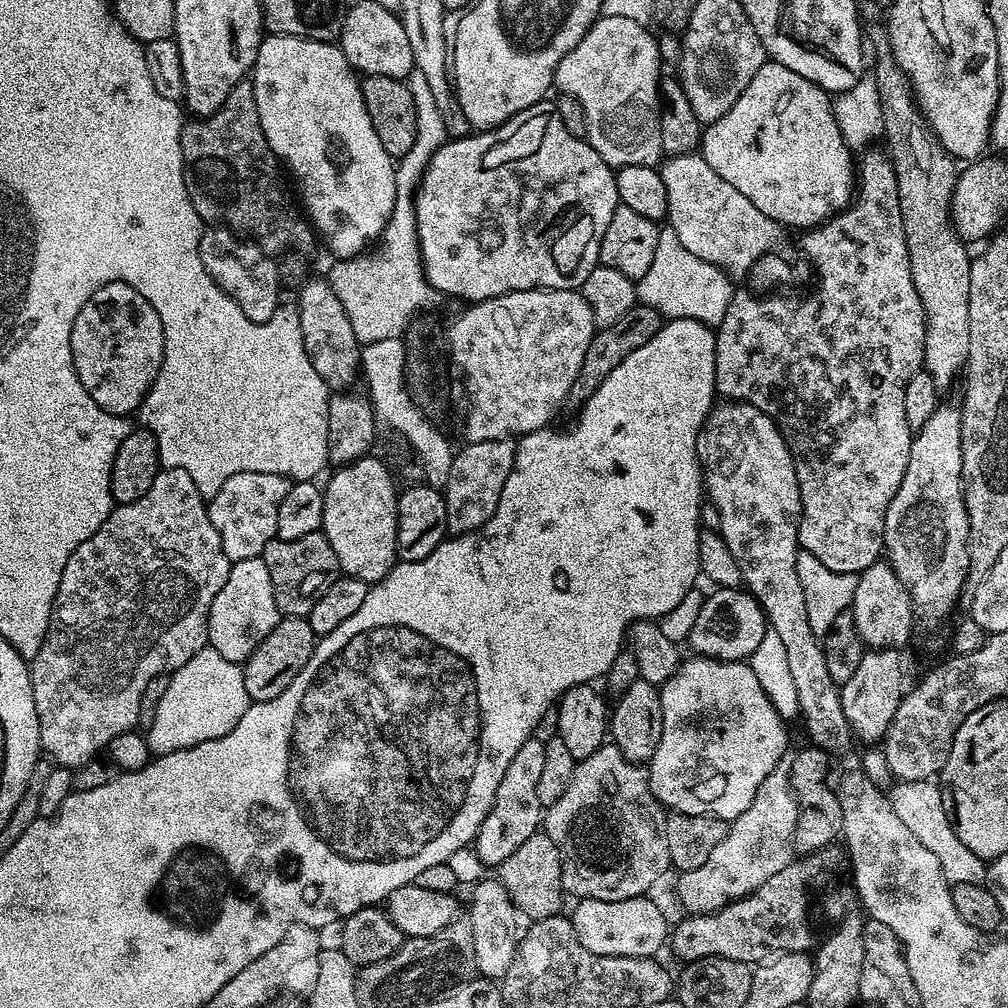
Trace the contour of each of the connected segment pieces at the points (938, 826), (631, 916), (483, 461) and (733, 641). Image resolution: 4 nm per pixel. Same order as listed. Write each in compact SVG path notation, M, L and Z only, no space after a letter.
M931 779L899 781L894 787L887 789L886 795L894 814L909 827L910 834L917 838L926 850L933 851L939 864L940 875L946 884L950 886L983 884L987 865L972 850L967 849L954 834L945 804L942 802L940 787L935 781Z
M647 895L626 898L622 902L602 902L601 900L575 901L576 909L570 912L574 926L574 934L578 934L578 942L586 946L586 950L594 950L594 954L603 956L646 956L657 955L660 947L665 947L670 936L670 924L664 921L664 912L648 900Z
M487 440L486 442L465 443L464 449L452 458L449 478L442 491L446 502L446 526L452 536L465 536L476 532L498 510L498 498L502 498L502 486L510 478L514 466L516 440Z
M741 587L716 588L705 595L704 605L698 610L698 619L694 621L694 630L690 630L686 644L693 648L697 657L744 662L758 650L769 630L768 619L751 592Z

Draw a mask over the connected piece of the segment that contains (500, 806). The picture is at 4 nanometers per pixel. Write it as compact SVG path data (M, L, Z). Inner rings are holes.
M531 739L524 743L522 750L514 754L514 762L506 766L506 774L494 794L494 802L482 822L474 841L476 856L484 864L499 866L537 832L542 824L542 809L538 802L538 778L542 775L542 766L546 759L546 750L541 740Z

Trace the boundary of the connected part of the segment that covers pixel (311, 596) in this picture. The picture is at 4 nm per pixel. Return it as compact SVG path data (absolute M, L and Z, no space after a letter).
M323 531L306 534L306 538L277 538L266 542L263 557L266 570L270 570L270 586L274 586L274 602L281 617L307 617L314 602L318 602L318 598L322 598L322 594L326 594L337 576L341 575L338 554L334 554Z

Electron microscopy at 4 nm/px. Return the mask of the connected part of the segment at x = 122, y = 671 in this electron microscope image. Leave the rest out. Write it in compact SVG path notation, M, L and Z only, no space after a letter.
M163 467L154 478L154 489L160 492L160 496L149 494L129 504L113 507L106 522L102 522L102 526L98 526L98 530L94 530L94 534L88 536L86 542L82 542L82 546L74 550L74 554L70 554L66 570L62 574L62 582L58 586L58 594L52 603L48 633L42 642L42 650L38 650L36 657L30 661L34 706L38 710L40 746L59 767L78 769L86 762L97 759L98 754L107 749L108 743L118 738L118 734L133 731L140 722L142 694L146 685L158 678L158 674L175 672L183 664L190 662L190 658L194 658L194 654L198 654L198 650L202 650L208 644L210 606L218 595L218 590L226 586L226 578L230 574L233 561L228 560L222 550L222 538L218 538L214 522L210 522L205 496L200 493L194 478L191 478L186 470L182 470L181 467Z

